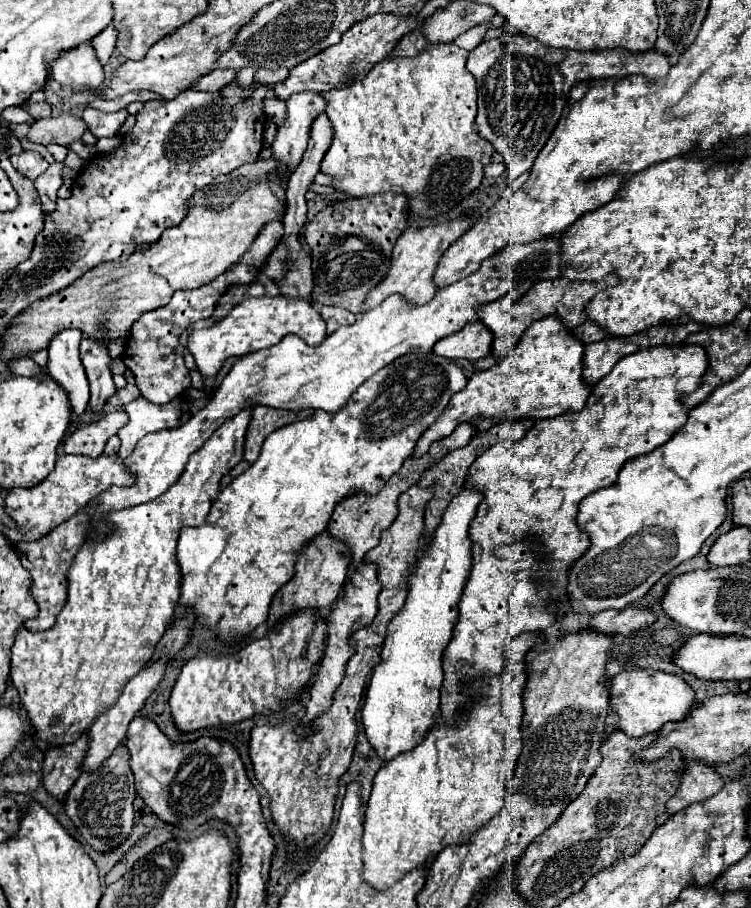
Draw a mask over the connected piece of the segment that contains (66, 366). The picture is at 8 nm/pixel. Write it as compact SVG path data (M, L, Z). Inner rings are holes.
M79 330L59 332L49 344L47 366L51 378L55 378L55 382L59 382L63 390L67 390L73 416L81 416L89 402L89 384L79 358L79 342L81 342Z

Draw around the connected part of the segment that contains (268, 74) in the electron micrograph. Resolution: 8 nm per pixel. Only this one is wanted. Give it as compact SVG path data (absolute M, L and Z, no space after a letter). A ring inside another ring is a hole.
M279 68L279 70L259 70L255 80L275 86L277 82L283 82L287 76L289 76L289 70L283 70L283 68Z

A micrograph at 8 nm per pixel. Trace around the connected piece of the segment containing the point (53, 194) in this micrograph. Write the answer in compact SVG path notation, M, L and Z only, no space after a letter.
M53 162L37 180L35 180L35 188L43 206L43 214L51 214L51 210L55 210L55 200L57 200L57 190L63 184L61 180L61 168L63 164Z

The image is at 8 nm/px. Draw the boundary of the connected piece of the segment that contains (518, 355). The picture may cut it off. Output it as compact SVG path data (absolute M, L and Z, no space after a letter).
M547 316L533 322L503 362L489 370L475 372L469 378L467 386L451 398L441 418L423 432L411 456L423 456L435 440L447 438L461 422L471 424L475 432L479 432L489 430L501 420L543 420L563 412L581 410L591 394L591 386L581 376L581 362L583 344L561 326L559 318Z

